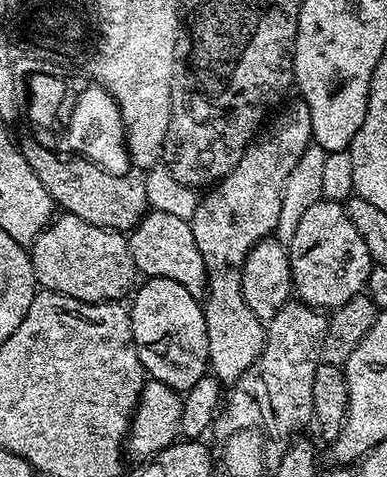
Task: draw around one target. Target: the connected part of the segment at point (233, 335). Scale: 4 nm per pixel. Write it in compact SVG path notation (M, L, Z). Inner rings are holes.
M295 98L285 106L281 107L282 121L269 121L269 130L263 129L251 142L253 152L240 156L236 168L232 168L232 172L228 172L217 185L199 197L196 212L188 219L192 236L196 236L196 248L200 248L200 256L204 256L206 265L204 309L208 328L209 369L213 377L223 384L238 382L240 376L244 376L244 372L248 372L248 368L252 368L252 364L262 355L266 326L255 316L252 308L244 304L242 266L250 249L275 233L285 178L313 141L311 112L306 102ZM270 142L302 142L303 150L297 150L296 154L290 154L288 150L286 156L276 156L276 150L270 150Z

